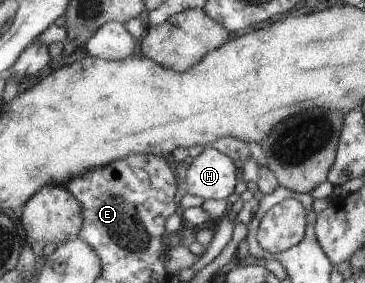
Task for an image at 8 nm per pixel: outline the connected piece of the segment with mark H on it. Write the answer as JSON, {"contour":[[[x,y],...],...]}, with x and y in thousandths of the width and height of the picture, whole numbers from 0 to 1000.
{"contour":[[[559,519],[510,594],[493,678],[570,703],[616,703],[638,682],[655,583],[586,523]]]}

